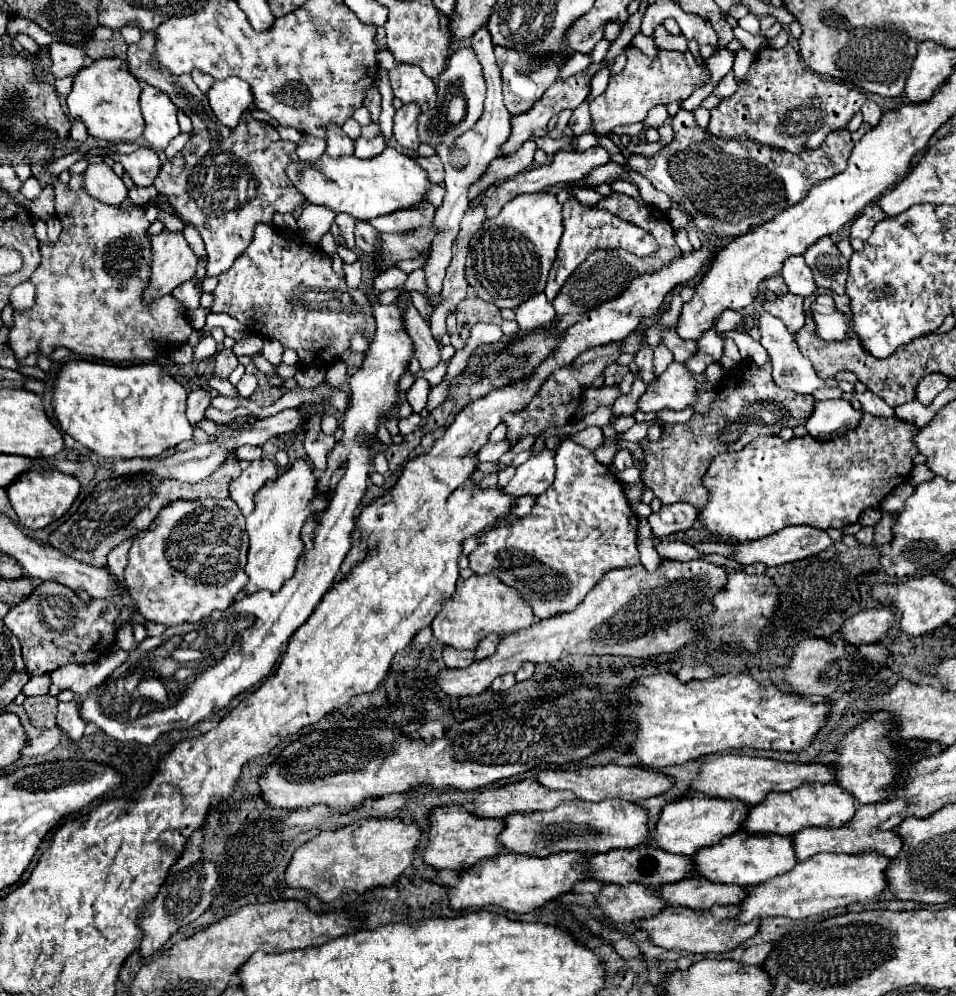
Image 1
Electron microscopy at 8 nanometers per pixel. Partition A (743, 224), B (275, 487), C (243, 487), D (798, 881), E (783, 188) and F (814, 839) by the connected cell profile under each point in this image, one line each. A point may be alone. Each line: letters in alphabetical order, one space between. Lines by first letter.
A E
B
C
D
F

